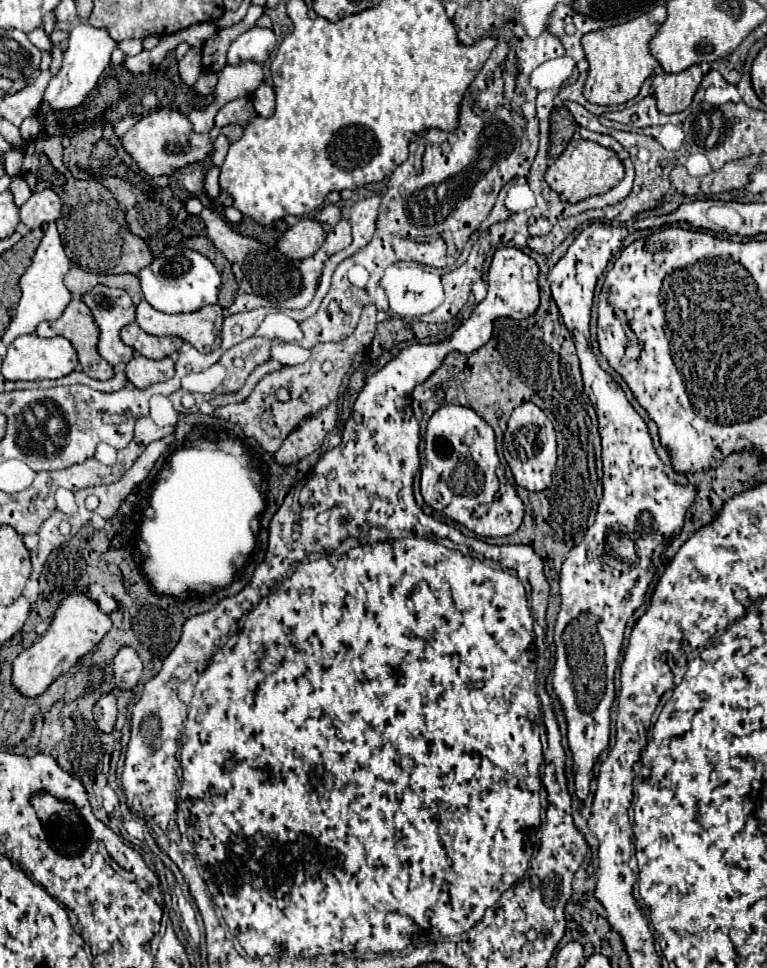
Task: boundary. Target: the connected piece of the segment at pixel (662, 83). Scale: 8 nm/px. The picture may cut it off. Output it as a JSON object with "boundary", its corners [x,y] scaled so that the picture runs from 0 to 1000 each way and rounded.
{"boundary":[[[900,68],[887,76],[858,76],[850,85],[855,112],[863,118],[881,118],[902,107],[915,83],[913,68]]]}

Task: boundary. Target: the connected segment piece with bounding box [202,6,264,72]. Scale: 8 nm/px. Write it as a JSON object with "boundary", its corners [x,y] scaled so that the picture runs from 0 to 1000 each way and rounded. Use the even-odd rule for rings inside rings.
{"boundary":[[[326,6],[323,8],[323,14],[316,23],[300,27],[300,29],[292,29],[292,31],[284,31],[276,39],[269,41],[266,50],[263,50],[263,66],[266,66],[266,72],[271,74],[287,74],[287,70],[295,68],[295,54],[300,50],[300,45],[318,33],[323,33],[323,29],[331,29],[334,27],[334,21],[344,14],[344,8],[342,6]]]}

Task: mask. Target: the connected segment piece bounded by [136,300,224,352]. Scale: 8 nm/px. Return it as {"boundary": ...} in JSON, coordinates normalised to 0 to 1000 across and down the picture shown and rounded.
{"boundary":[[[183,312],[180,318],[177,318],[177,335],[193,343],[193,345],[201,345],[201,347],[232,347],[237,349],[240,353],[248,353],[256,362],[261,364],[276,364],[287,357],[287,339],[289,339],[289,318],[284,314],[279,316],[266,316],[256,322],[248,322],[248,324],[214,324],[214,322],[206,322],[201,320],[193,312]]]}

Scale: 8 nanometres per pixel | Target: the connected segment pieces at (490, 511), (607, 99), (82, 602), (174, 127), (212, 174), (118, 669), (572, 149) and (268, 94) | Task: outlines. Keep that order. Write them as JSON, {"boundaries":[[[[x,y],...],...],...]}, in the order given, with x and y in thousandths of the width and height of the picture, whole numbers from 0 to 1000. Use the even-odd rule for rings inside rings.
{"boundaries":[[[[574,419],[555,440],[555,479],[550,483],[550,512],[568,529],[579,529],[592,539],[623,554],[662,554],[673,550],[683,535],[683,521],[668,500],[652,490],[644,444],[615,421]]],[[[855,6],[853,10],[832,19],[824,19],[821,23],[767,33],[759,37],[759,48],[764,54],[764,62],[769,66],[761,91],[761,99],[767,105],[782,110],[808,108],[824,103],[834,95],[837,85],[850,76],[855,68],[860,68],[858,62],[847,56],[847,41],[855,37],[868,17],[868,8]]],[[[112,612],[86,616],[78,622],[78,626],[70,634],[70,640],[68,640],[65,649],[60,651],[60,655],[18,682],[18,686],[16,686],[18,711],[37,721],[52,719],[52,715],[60,715],[63,709],[76,698],[86,696],[107,678],[112,678],[138,657],[143,647],[146,647],[146,643],[141,638],[141,634],[136,634],[125,626],[125,622],[115,618]]],[[[201,114],[196,118],[188,118],[185,124],[172,132],[167,134],[162,140],[159,140],[159,149],[164,153],[164,157],[180,167],[180,171],[196,180],[196,182],[219,182],[224,180],[227,176],[237,174],[237,171],[245,171],[245,169],[253,169],[253,167],[263,167],[269,161],[276,161],[279,157],[279,143],[292,138],[300,147],[305,145],[313,145],[316,140],[316,130],[310,128],[302,128],[302,130],[292,130],[292,132],[276,132],[269,140],[266,138],[258,138],[250,134],[250,128],[248,124],[229,116],[229,114]]],[[[279,171],[276,176],[271,176],[271,180],[269,180],[269,198],[271,198],[271,202],[276,205],[276,207],[282,207],[284,209],[284,174]]],[[[159,669],[149,680],[146,694],[156,713],[175,713],[185,700],[185,684],[172,669]]],[[[748,140],[733,161],[712,176],[712,188],[714,192],[733,200],[741,209],[756,209],[774,200],[790,200],[795,194],[801,194],[814,184],[814,171],[806,159],[798,153],[787,153],[772,145],[761,145],[756,140]]],[[[342,87],[334,95],[331,95],[331,112],[342,122],[352,122],[357,116],[357,93],[347,87]]]]}

